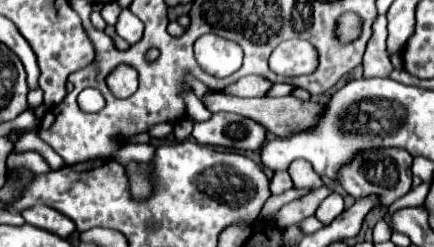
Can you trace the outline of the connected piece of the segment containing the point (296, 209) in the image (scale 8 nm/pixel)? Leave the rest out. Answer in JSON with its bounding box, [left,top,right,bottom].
[272,187,332,227]

